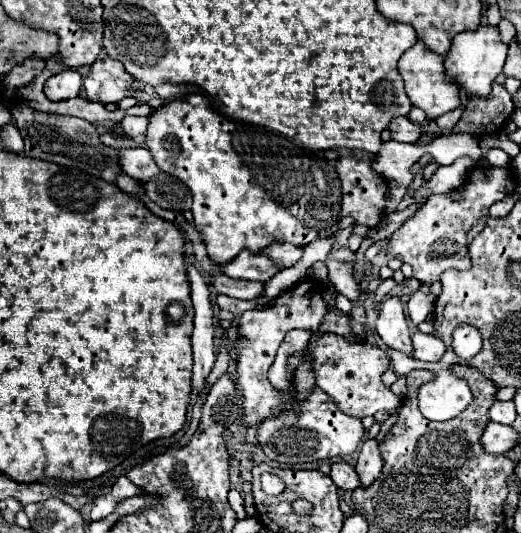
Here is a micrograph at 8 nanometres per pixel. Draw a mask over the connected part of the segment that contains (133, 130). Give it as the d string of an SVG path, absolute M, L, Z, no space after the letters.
M125 116L124 120L122 120L120 124L122 124L122 128L124 128L130 136L138 138L138 136L144 136L144 132L146 132L146 126L148 126L148 116Z

